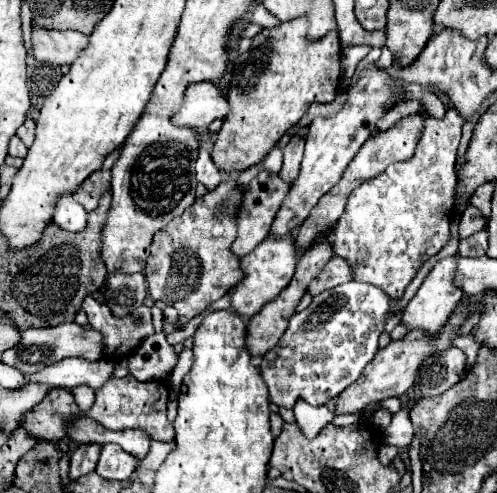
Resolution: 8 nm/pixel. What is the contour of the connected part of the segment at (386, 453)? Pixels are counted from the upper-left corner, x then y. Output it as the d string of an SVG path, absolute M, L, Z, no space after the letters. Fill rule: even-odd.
M382 444L382 448L380 448L380 452L378 452L378 456L380 456L380 460L382 460L382 464L390 464L396 456L402 456L402 450L400 448L396 448L396 446L392 446L392 444Z

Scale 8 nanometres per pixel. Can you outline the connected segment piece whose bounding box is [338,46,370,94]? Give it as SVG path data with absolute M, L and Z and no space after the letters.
M354 46L348 50L342 50L342 84L340 84L339 94L346 92L346 80L354 76L356 66L366 58L366 54L370 52L370 46Z

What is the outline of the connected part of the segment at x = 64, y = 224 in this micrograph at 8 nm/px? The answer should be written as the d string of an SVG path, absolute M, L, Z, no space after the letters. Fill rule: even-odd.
M60 194L54 204L52 220L68 232L80 232L86 228L86 210L70 194Z

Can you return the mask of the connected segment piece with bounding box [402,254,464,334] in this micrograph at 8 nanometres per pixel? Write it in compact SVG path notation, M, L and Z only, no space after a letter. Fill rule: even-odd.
M458 254L454 256L448 256L444 260L440 260L432 270L430 274L426 276L426 280L422 282L420 290L416 292L416 296L408 302L408 306L404 308L404 316L402 316L402 322L408 326L408 330L412 328L422 328L424 332L428 334L436 334L444 322L448 320L448 316L452 314L452 310L456 308L456 304L462 300L464 292L454 284L454 278L456 278L456 268L458 268Z

